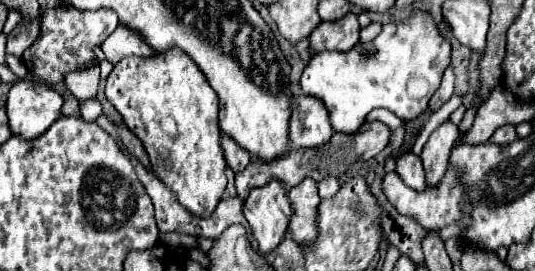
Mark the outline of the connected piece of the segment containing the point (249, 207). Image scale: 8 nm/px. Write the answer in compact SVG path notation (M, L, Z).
M270 180L266 186L254 188L244 200L242 212L252 228L260 252L270 254L282 242L292 214L286 188L278 180Z

